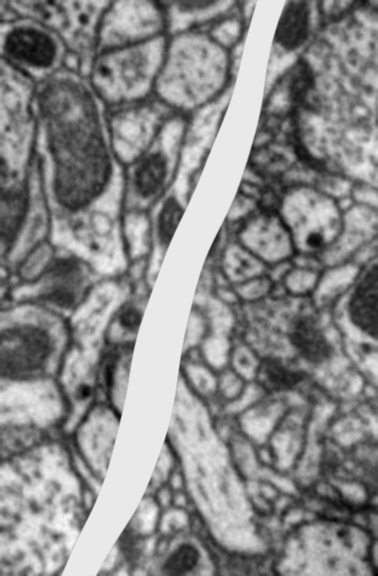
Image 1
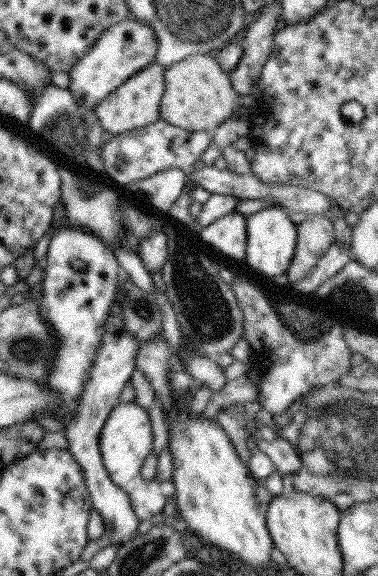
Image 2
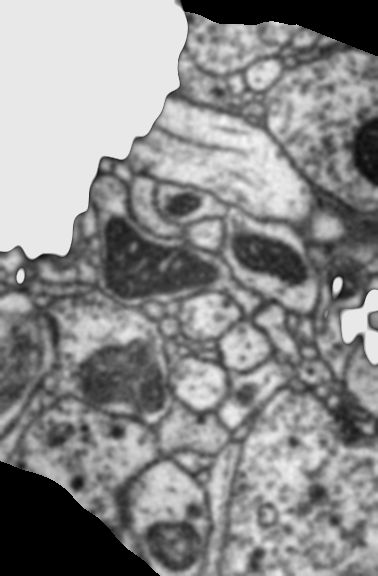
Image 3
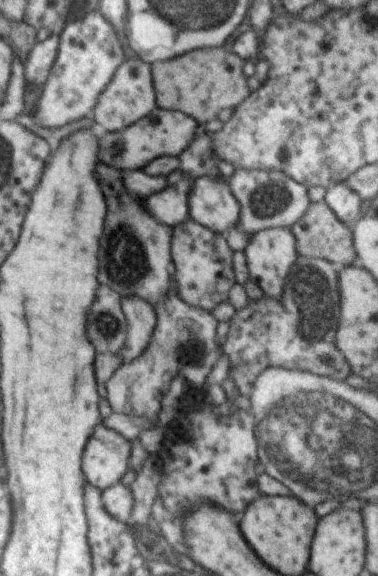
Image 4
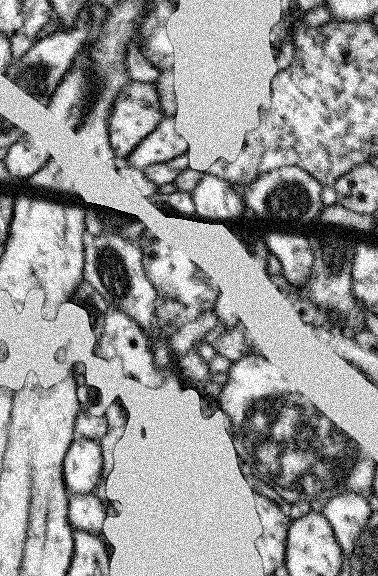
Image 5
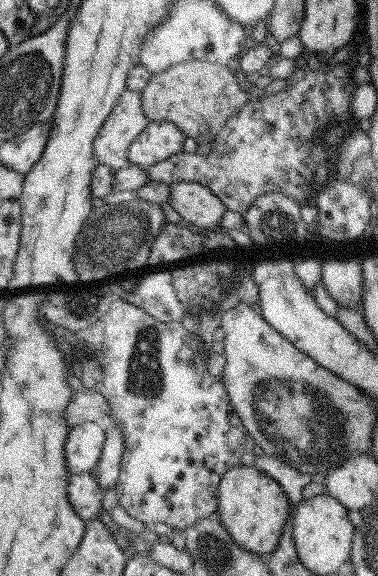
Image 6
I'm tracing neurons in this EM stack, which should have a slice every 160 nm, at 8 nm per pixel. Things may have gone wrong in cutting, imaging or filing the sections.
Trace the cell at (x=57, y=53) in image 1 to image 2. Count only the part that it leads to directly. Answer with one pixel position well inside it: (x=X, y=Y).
(x=26, y=72)

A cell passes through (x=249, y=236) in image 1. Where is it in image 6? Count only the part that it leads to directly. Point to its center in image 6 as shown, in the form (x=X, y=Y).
(x=196, y=204)

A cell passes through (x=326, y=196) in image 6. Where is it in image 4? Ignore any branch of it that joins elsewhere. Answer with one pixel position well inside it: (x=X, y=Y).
(x=347, y=206)

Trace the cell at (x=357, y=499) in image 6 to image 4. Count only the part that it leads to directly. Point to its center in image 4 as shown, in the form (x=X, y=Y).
(x=377, y=515)

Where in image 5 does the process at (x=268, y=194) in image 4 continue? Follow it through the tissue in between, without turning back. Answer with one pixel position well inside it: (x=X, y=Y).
(x=289, y=202)

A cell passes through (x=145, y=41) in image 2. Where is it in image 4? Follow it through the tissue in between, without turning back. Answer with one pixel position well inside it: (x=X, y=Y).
(x=89, y=52)

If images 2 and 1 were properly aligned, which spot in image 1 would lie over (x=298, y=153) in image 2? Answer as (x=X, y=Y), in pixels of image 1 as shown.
(x=328, y=146)

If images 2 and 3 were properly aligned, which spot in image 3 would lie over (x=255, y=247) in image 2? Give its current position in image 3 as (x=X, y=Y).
(x=216, y=382)

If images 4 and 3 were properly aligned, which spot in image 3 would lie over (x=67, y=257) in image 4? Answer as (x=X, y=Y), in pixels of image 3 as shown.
(x=263, y=186)

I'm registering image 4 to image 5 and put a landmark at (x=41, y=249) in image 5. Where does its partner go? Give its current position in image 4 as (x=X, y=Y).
(x=45, y=263)

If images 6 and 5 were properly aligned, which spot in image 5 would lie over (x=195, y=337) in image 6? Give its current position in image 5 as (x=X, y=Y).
(x=177, y=360)

